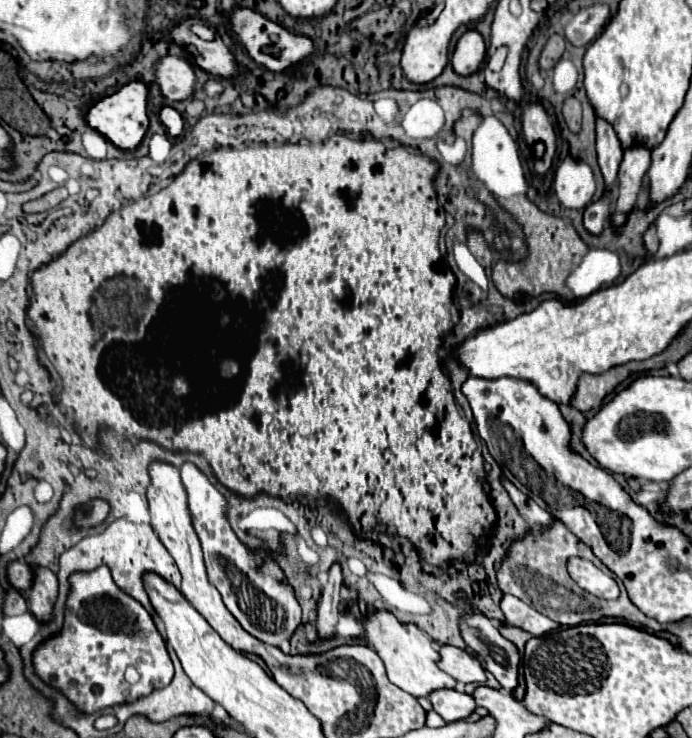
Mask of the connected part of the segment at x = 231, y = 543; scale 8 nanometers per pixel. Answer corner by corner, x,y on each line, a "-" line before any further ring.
186,461
180,467
180,475
188,493
192,525
202,543
208,579
220,591
224,605
238,619
238,623
256,639
268,645
282,645
284,641
290,641
294,631
302,623
302,607
282,567
266,549
250,549
238,539
228,521
226,497
192,461

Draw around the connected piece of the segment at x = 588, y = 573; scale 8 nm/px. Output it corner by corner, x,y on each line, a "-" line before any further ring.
570,557
568,563
568,573
570,577
588,593
592,593
594,597
600,599
616,599
620,595
620,589
616,585
616,581
602,573
592,561
588,559
580,559
580,557

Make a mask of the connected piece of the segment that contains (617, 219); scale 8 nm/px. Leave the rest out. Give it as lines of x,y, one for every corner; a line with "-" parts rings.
644,145
624,149
624,159
618,173
618,201
616,211
612,215
614,225
622,225
626,215
638,201
638,193
642,189
642,175
650,167
650,151

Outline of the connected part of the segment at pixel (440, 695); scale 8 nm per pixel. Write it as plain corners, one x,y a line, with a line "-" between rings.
436,689
436,693
428,695
434,711
446,721
458,721
462,717
468,717
474,709
476,703
472,699
472,695
458,691
458,689

